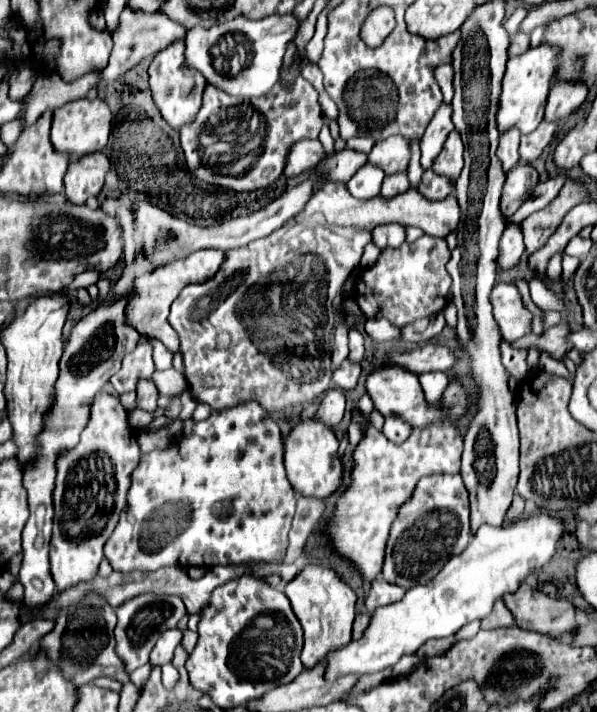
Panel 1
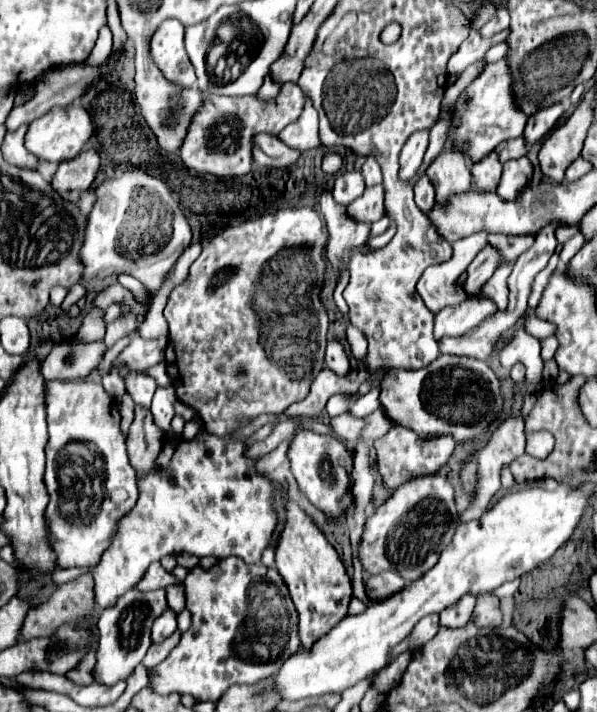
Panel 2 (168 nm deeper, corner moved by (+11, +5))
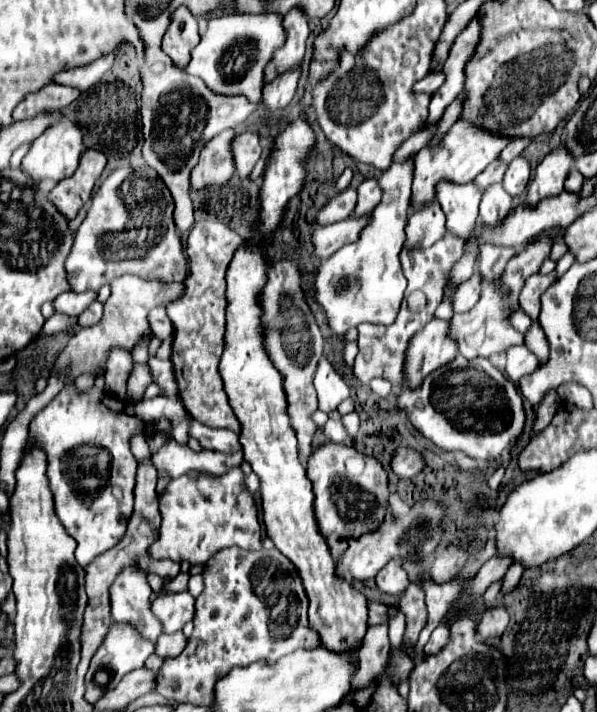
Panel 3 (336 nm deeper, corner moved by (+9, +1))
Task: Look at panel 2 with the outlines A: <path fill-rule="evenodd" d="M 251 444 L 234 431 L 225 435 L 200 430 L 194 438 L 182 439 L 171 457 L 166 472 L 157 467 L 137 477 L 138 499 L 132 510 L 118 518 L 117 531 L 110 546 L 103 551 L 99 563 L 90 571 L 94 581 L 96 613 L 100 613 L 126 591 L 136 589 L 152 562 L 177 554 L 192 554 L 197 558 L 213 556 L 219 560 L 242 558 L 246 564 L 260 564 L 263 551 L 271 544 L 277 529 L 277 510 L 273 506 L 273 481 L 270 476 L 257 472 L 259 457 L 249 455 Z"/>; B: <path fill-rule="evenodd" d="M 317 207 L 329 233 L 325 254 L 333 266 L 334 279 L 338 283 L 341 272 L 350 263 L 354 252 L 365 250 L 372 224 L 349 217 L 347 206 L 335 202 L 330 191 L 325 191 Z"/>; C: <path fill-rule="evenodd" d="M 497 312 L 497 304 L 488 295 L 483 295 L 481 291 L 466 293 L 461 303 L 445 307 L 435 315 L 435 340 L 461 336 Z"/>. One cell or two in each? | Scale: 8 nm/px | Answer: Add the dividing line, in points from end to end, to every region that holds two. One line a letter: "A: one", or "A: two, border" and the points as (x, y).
A: one
B: one
C: one

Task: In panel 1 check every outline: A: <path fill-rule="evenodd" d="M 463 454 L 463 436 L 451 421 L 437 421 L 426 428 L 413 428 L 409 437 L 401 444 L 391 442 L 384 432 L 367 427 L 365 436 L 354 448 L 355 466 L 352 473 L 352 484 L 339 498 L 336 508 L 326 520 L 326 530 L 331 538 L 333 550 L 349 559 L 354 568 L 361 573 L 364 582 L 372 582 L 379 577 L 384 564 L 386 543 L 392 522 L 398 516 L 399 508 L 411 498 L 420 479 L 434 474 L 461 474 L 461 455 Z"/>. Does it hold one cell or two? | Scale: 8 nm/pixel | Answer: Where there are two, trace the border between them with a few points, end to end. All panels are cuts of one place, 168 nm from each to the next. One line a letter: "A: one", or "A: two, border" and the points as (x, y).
A: one

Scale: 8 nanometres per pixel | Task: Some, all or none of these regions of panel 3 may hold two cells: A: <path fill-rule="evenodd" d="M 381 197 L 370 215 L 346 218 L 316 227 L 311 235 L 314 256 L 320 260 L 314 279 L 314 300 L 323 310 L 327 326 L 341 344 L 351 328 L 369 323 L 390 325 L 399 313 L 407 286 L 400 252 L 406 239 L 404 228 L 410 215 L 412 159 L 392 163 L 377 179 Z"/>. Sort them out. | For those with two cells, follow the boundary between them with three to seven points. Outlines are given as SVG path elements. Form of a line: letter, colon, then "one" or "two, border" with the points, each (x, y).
A: two, border (368, 215), (359, 229), (358, 237), (354, 241), (344, 244), (320, 261)

